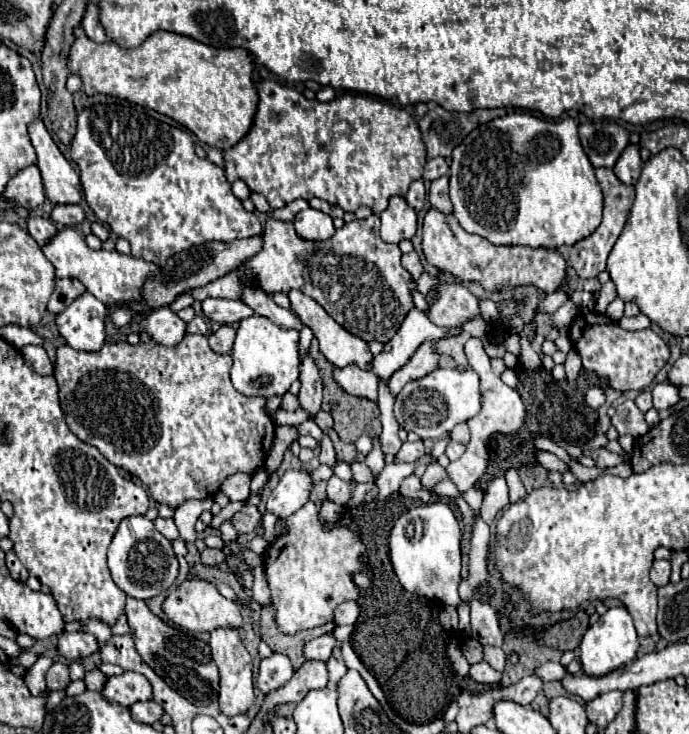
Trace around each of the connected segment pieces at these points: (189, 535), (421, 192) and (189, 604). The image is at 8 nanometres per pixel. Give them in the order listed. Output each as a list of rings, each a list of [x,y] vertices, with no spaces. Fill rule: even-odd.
[[[205,498],[205,500],[187,500],[185,504],[181,504],[181,506],[175,510],[173,520],[175,520],[175,524],[177,524],[179,532],[181,532],[181,538],[183,538],[185,542],[197,540],[197,538],[205,538],[205,536],[209,535],[218,535],[221,537],[220,530],[209,527],[201,534],[197,534],[197,532],[193,530],[195,522],[199,520],[199,516],[201,516],[205,510],[209,510],[211,506],[213,506],[213,498]]]
[[[415,180],[409,186],[409,192],[407,192],[405,200],[415,210],[421,210],[423,208],[423,204],[425,204],[425,184],[423,184],[423,180]]]
[[[185,580],[181,586],[169,590],[163,602],[163,610],[171,622],[191,632],[213,632],[215,628],[241,628],[243,626],[241,608],[233,600],[223,598],[219,590],[215,588],[215,584],[207,580]]]

